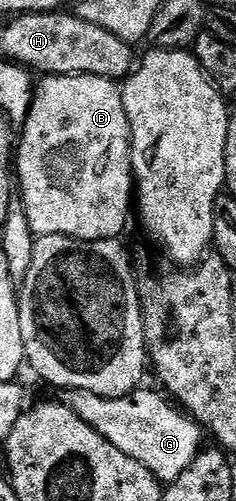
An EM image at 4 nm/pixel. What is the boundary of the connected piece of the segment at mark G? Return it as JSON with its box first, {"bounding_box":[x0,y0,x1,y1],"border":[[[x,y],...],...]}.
{"bounding_box":[64,389,204,485],"border":[[[139,389],[119,399],[105,399],[99,395],[89,395],[86,391],[72,391],[65,396],[64,402],[89,427],[116,445],[120,453],[126,453],[139,462],[157,477],[159,483],[169,485],[180,477],[180,473],[184,473],[184,469],[188,469],[188,465],[192,465],[198,452],[203,450],[204,431],[189,415],[159,395]]]}

